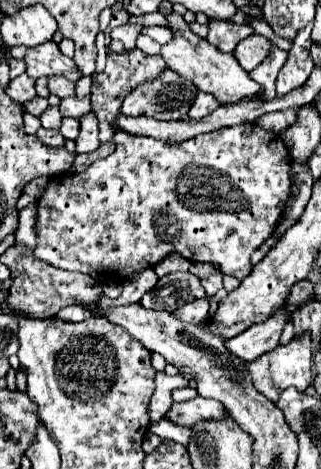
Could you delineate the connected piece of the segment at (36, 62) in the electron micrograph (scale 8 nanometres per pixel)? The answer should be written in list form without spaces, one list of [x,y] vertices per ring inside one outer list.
[[[47,40],[41,46],[29,48],[25,56],[25,64],[27,64],[27,74],[31,78],[41,78],[41,76],[51,76],[51,74],[63,74],[73,82],[81,78],[73,58],[63,56],[59,50],[59,44],[53,40]]]

